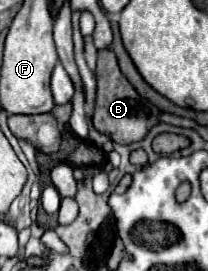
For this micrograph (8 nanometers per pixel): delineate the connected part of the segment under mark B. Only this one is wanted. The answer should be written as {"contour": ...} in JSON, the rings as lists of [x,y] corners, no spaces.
{"contour":[[[110,49],[98,51],[98,67],[96,67],[96,111],[94,111],[94,127],[108,135],[114,143],[130,145],[142,141],[148,131],[160,123],[160,111],[150,101],[142,99],[136,89],[130,85],[130,81],[120,73],[120,67],[116,63],[116,57]]]}

